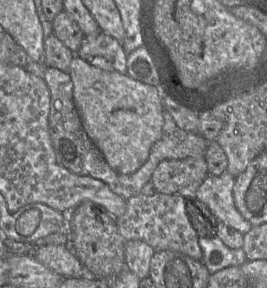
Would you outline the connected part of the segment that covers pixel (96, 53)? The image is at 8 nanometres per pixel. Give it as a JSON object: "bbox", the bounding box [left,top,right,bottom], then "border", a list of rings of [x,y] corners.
{"bbox":[76,31,127,73],"border":[[[102,31],[96,36],[85,36],[76,55],[102,70],[127,73],[122,42]]]}

